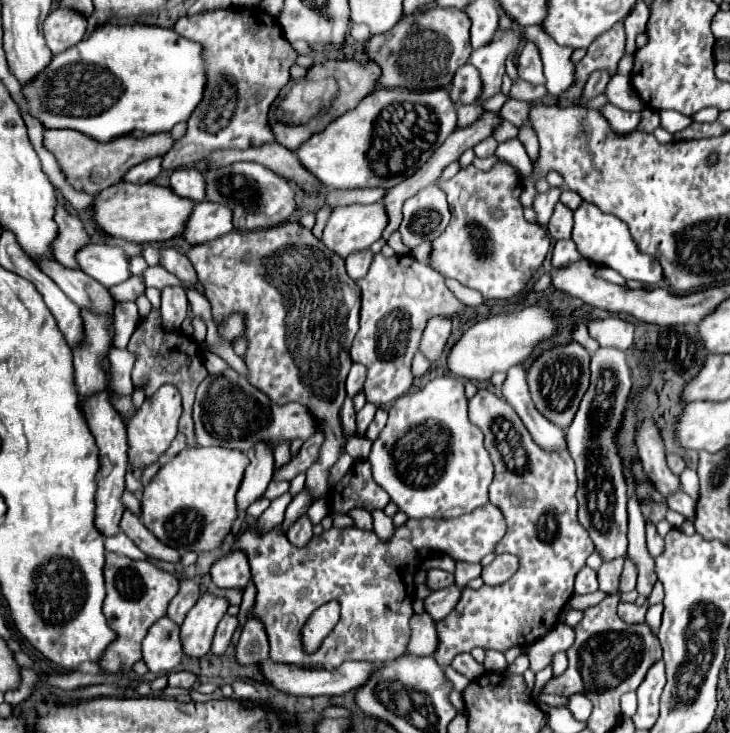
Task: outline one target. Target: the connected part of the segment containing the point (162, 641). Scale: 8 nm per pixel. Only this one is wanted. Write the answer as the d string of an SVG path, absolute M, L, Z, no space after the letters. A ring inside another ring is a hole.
M163 616L157 620L143 640L143 660L151 672L171 672L183 658L183 646L179 638L179 624Z

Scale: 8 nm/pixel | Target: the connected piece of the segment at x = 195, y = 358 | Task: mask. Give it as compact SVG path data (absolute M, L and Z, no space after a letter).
M151 310L147 320L143 320L133 332L127 350L137 356L137 362L133 368L133 382L143 384L147 396L151 396L165 382L173 382L179 388L183 396L183 416L179 420L179 432L187 436L189 446L195 446L193 420L191 420L193 398L195 398L195 390L199 382L207 376L207 370L203 366L203 354L199 352L199 346L191 338L181 336L181 332L165 332L159 322L159 310Z

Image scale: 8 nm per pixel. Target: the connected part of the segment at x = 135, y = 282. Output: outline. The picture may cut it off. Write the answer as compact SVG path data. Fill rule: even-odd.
M133 275L129 280L115 285L109 289L109 293L116 302L135 301L145 292L145 285L141 276Z

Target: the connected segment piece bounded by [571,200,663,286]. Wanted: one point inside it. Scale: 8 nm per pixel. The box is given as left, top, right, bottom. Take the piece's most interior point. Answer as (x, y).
(600, 237)

